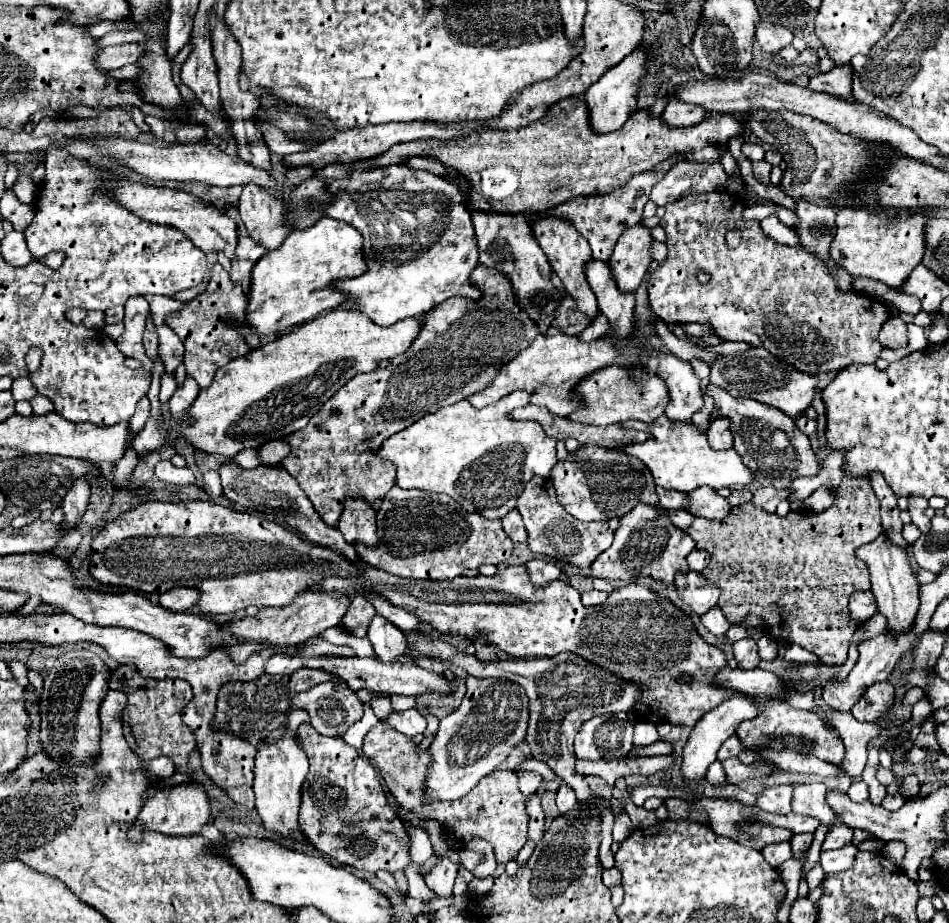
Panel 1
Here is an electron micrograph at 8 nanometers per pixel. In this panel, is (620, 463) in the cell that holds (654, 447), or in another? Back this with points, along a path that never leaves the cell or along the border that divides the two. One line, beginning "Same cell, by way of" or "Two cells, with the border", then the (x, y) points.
Two cells, with the border (623, 448), (623, 452), (630, 454), (630, 457), (639, 458), (641, 462), (647, 465), (647, 468), (649, 468), (650, 473), (653, 475), (656, 487)

